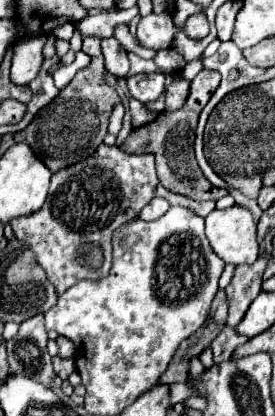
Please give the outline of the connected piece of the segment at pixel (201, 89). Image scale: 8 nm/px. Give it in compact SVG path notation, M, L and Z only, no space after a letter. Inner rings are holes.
M202 70L192 80L190 96L188 96L186 104L178 112L160 112L158 118L152 124L132 130L128 140L120 146L128 154L152 152L156 156L156 170L158 170L160 182L170 192L178 192L178 194L190 196L194 200L218 200L218 198L228 194L228 190L216 188L204 178L204 174L202 174L202 170L200 170L200 166L198 166L198 162L194 158L194 134L196 134L198 116L204 110L204 106L208 104L212 92L218 86L220 86L220 74L216 70Z

